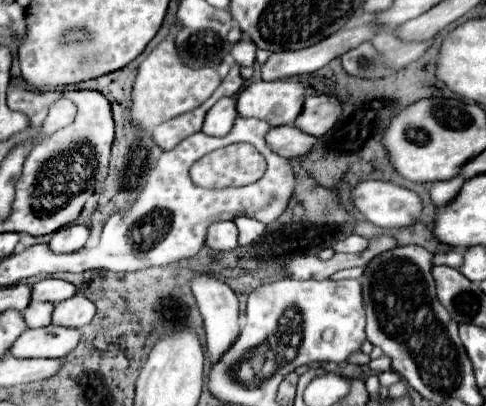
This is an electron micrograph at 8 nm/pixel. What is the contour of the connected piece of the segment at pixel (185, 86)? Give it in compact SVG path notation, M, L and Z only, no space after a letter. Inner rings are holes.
M169 34L167 40L161 42L139 66L139 74L131 94L133 96L131 120L143 128L155 128L161 122L171 120L203 104L219 84L221 84L221 78L217 70L211 70L211 68L191 70L183 66L183 62L179 62L179 56L175 54L173 34Z

